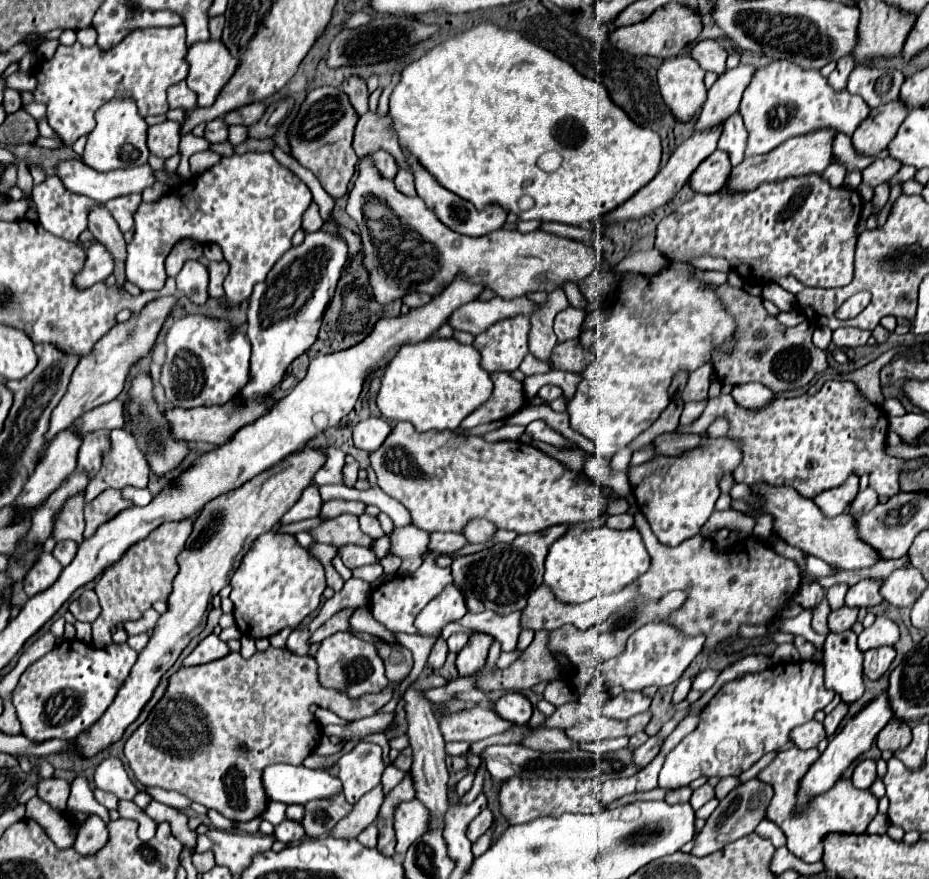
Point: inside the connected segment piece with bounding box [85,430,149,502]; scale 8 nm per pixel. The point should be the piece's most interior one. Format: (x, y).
(123, 465)

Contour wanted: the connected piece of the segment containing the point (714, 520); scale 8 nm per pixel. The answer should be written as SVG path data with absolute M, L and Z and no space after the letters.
M725 510L725 512L713 512L711 518L707 520L707 524L703 526L701 534L707 536L707 532L715 532L719 528L743 528L743 532L753 532L753 526L755 526L755 518L751 516L745 516L741 512L735 512L735 510Z

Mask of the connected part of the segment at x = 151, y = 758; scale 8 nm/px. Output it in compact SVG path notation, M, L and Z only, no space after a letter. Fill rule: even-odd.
M267 648L265 652L255 652L249 660L241 658L237 652L231 652L211 664L179 668L171 676L171 686L163 698L163 708L171 710L153 712L151 718L133 732L125 744L125 758L135 774L135 780L145 788L157 786L163 790L175 790L187 796L191 802L199 802L205 808L215 808L233 822L249 822L261 816L267 808L259 772L263 772L265 766L277 762L301 764L303 758L309 756L317 746L321 730L315 722L315 716L309 712L311 704L329 708L345 720L359 720L379 712L391 700L391 696L393 688L387 686L379 694L347 700L347 696L341 692L321 688L313 658L295 656L285 648Z

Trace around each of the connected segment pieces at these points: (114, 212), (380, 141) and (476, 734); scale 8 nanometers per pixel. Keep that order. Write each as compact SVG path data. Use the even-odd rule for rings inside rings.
M127 194L119 196L115 200L109 200L105 206L111 212L111 216L117 220L119 230L127 232L133 228L133 214L141 204L141 194Z
M367 112L363 118L359 118L359 122L355 126L355 136L353 136L355 154L359 158L363 158L363 156L369 156L377 150L385 150L395 158L395 162L401 170L413 172L411 166L407 164L407 158L401 152L395 136L391 136L391 132L387 132L385 122L387 122L387 116L379 118L375 112Z
M479 704L465 708L461 712L453 712L453 714L449 712L439 720L439 730L445 742L463 740L471 744L471 742L489 738L493 734L501 734L507 728L511 728L511 724L507 724L495 712Z

